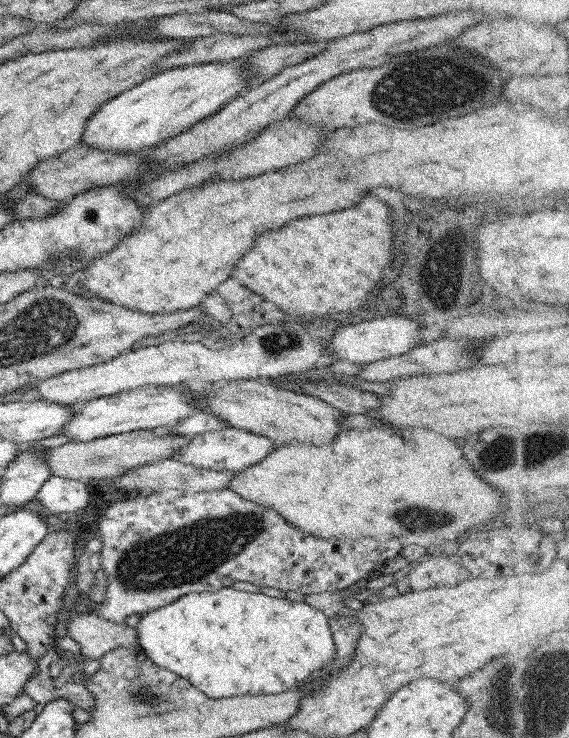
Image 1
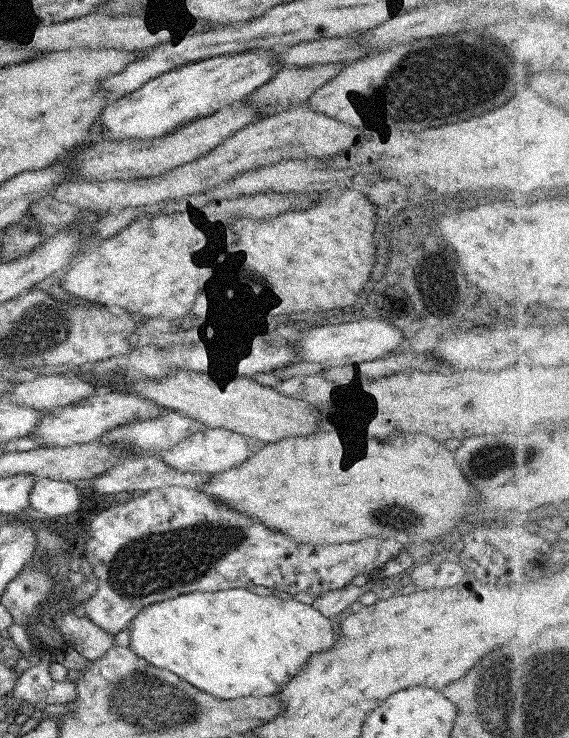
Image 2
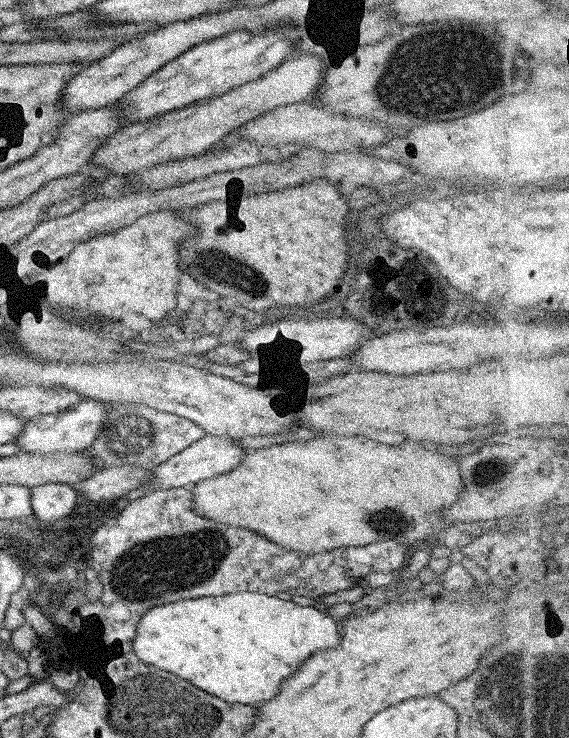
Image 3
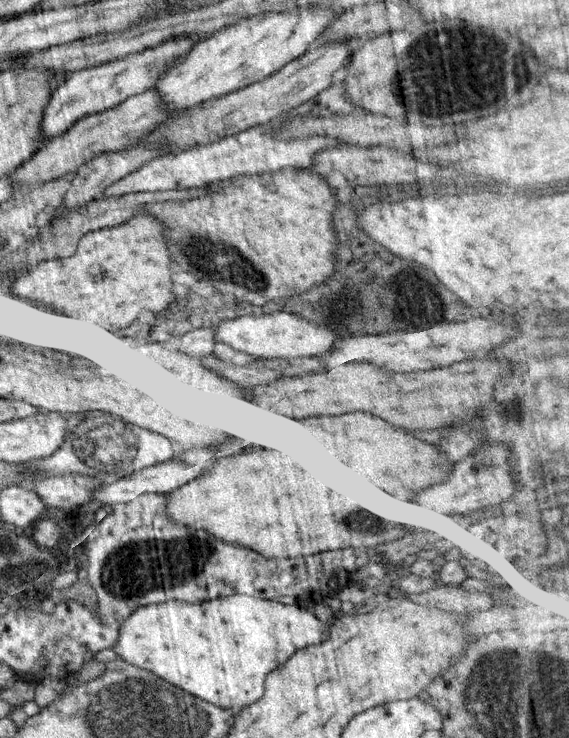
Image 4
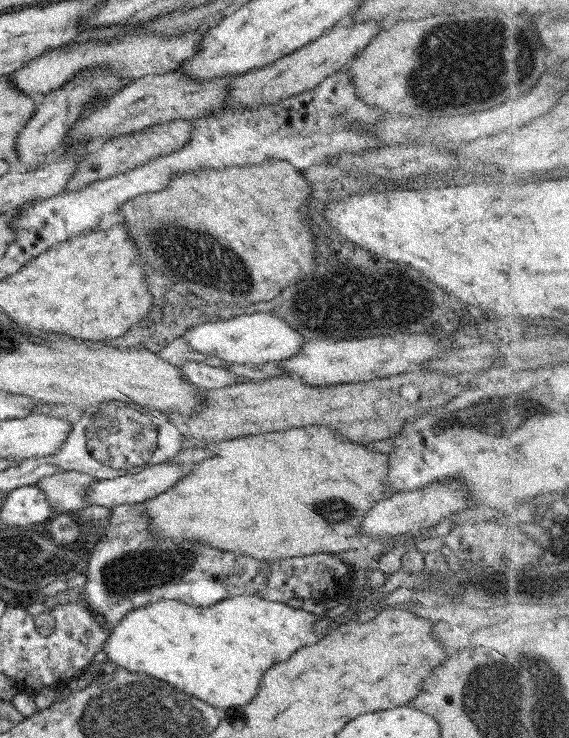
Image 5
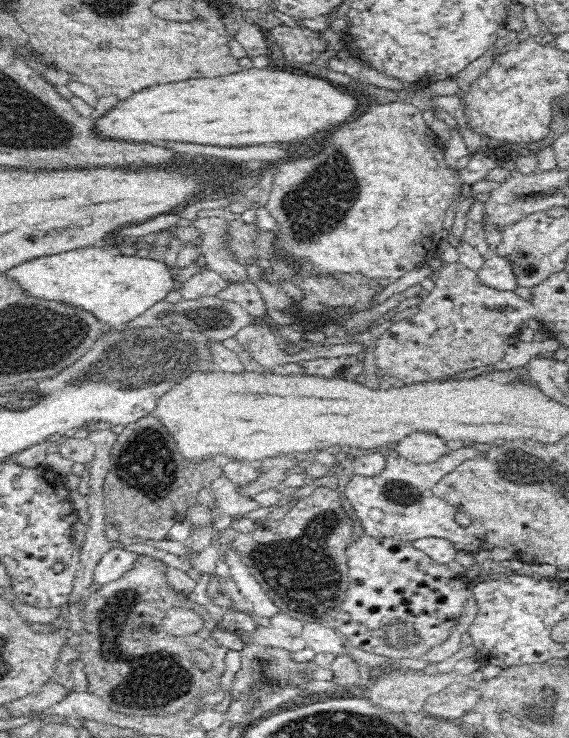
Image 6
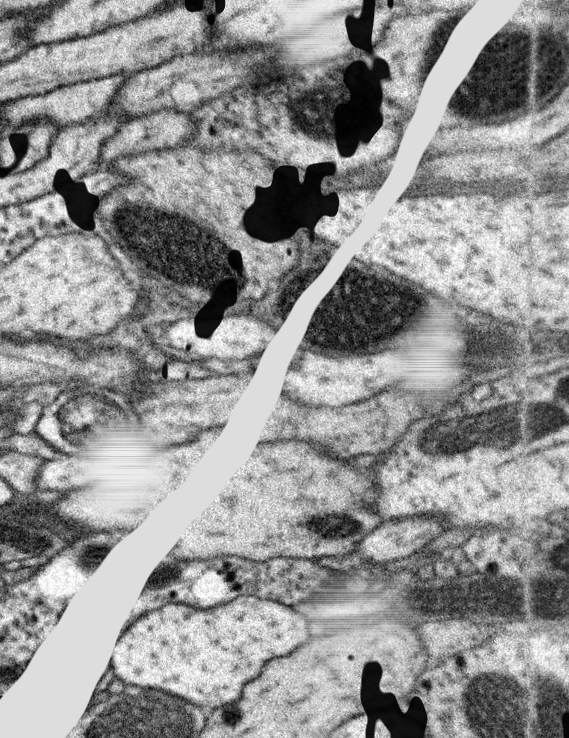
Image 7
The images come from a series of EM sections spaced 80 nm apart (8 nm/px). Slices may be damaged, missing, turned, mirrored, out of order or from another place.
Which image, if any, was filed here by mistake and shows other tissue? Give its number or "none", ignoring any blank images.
6

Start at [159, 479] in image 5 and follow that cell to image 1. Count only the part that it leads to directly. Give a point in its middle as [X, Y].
[230, 450]

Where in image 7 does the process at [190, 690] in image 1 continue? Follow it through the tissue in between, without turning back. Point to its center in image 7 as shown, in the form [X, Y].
[135, 728]

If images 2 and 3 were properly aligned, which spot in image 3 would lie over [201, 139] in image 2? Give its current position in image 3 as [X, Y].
[190, 135]

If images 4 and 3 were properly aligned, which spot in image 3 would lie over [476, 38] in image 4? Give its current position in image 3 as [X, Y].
[472, 32]

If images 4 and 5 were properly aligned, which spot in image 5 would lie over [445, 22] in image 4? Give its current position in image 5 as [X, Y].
[444, 17]

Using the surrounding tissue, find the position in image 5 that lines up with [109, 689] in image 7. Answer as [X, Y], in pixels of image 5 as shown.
[93, 679]

